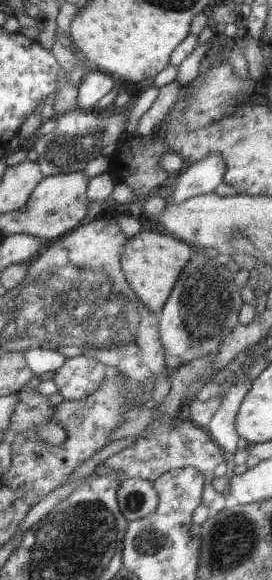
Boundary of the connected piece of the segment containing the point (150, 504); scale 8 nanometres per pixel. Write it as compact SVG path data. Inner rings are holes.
M127 478L120 482L116 499L125 520L137 520L147 516L157 506L157 494L152 484L145 479Z

